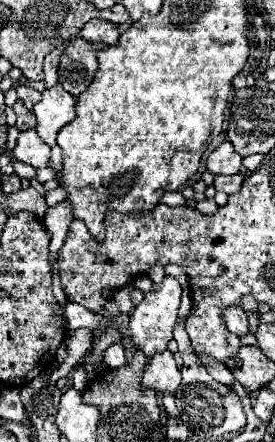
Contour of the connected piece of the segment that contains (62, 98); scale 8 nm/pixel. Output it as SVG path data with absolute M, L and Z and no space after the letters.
M58 82L56 86L44 90L42 100L34 106L34 114L38 118L36 130L46 140L46 144L52 148L50 166L56 172L62 170L62 154L60 154L60 148L56 144L56 134L64 124L72 122L72 118L76 116L74 104L76 104L76 100Z

